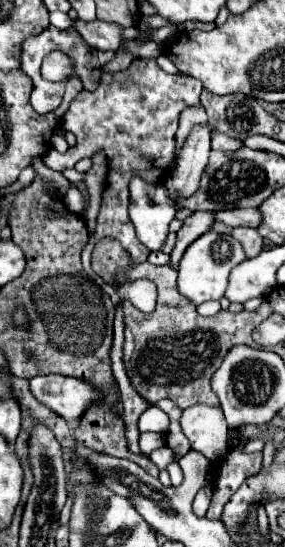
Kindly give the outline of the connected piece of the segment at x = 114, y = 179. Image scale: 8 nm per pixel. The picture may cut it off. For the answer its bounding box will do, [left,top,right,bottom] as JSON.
[42,58,203,293]

